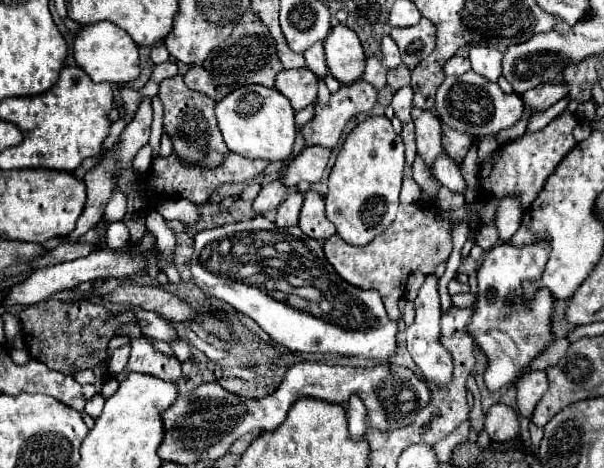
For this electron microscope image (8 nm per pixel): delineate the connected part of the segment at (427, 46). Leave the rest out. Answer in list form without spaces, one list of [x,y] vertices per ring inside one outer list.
[[[425,17],[411,27],[389,29],[389,35],[401,51],[403,65],[409,69],[415,69],[435,49],[435,25]]]

